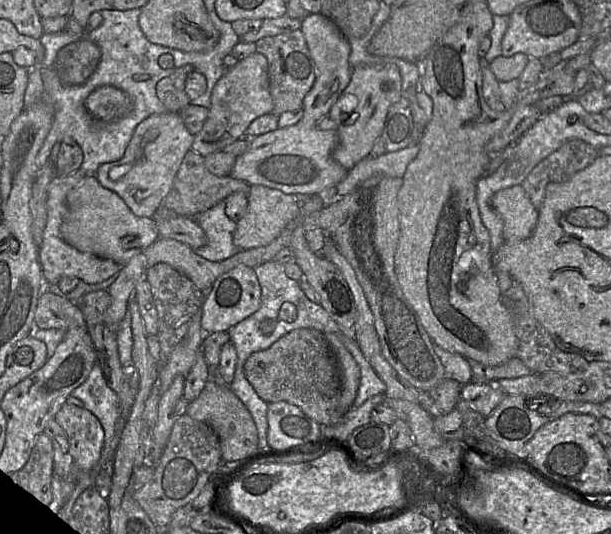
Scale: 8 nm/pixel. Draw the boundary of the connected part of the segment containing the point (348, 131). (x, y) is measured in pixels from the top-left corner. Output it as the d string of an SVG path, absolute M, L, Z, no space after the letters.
M358 66L352 69L350 84L343 94L348 94L348 97L340 107L335 103L328 116L338 126L338 142L333 158L350 171L369 156L383 131L389 108L403 96L401 74L396 66Z

